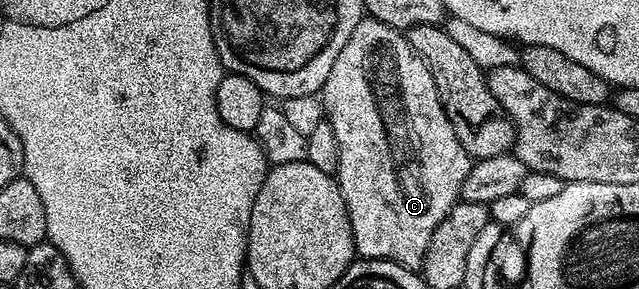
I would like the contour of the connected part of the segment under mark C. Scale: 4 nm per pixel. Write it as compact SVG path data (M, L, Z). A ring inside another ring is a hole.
M365 16L358 24L358 28L354 28L350 40L346 40L346 48L342 48L342 52L338 52L338 60L334 60L334 68L330 68L330 76L326 76L322 101L323 117L330 124L330 128L334 128L334 136L338 140L340 163L334 177L340 186L342 200L346 204L357 255L361 259L381 258L384 262L396 262L408 270L419 271L424 264L430 236L434 236L434 228L438 228L438 224L442 224L442 220L456 205L460 198L462 184L474 161L466 152L466 148L462 148L462 140L458 140L458 132L454 132L454 124L450 124L450 120L442 108L442 100L438 96L438 88L434 84L432 71L414 52L414 48L410 48L407 37L401 31L382 24L377 18Z

